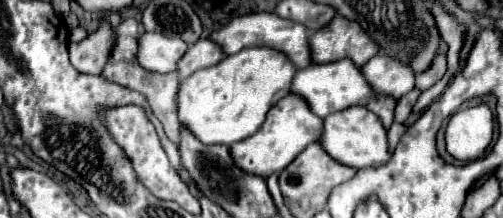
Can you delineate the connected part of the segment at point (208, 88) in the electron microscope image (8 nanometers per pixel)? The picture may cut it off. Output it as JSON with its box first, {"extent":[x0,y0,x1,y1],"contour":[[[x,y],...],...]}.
{"extent":[176,47,296,145],"contour":[[[266,47],[244,49],[180,81],[176,95],[178,121],[204,145],[232,145],[258,131],[268,109],[290,93],[294,75],[296,67],[286,55]]]}

